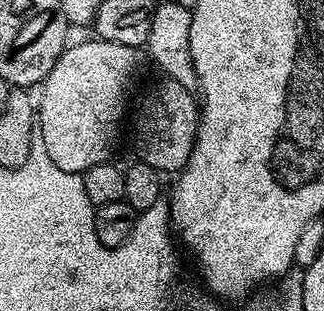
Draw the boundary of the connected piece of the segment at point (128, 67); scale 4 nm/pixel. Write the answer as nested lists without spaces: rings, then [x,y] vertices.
[[[89,38],[83,44],[71,43],[66,51],[62,53],[61,58],[56,62],[56,66],[52,66],[52,70],[48,74],[48,78],[43,80],[40,85],[42,91],[42,100],[36,104],[36,130],[44,138],[44,150],[48,150],[48,158],[52,158],[52,162],[56,162],[56,166],[60,166],[60,170],[68,170],[69,172],[84,173],[92,166],[107,163],[111,159],[110,151],[114,148],[114,139],[118,136],[118,127],[122,124],[122,115],[126,112],[126,87],[130,84],[130,79],[134,76],[134,71],[138,68],[139,49],[132,46],[124,46],[120,42],[108,42],[97,38]]]

